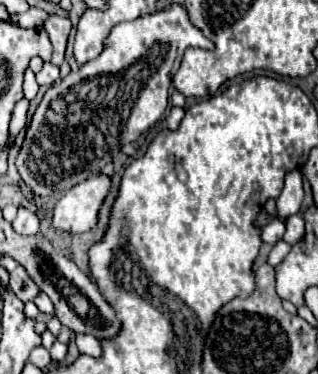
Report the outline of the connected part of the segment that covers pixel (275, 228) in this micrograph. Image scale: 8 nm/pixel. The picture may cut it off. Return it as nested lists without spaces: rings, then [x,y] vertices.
[[[274,220],[274,222],[270,222],[264,230],[262,230],[262,234],[260,234],[260,238],[262,238],[262,242],[266,242],[266,244],[276,244],[285,233],[285,223],[282,220]]]

